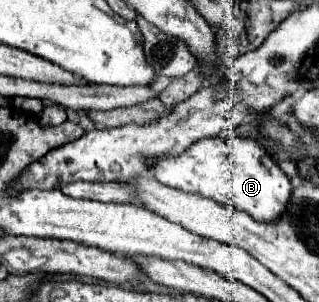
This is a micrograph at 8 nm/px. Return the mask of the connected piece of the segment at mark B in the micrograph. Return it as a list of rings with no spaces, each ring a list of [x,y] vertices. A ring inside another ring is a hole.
[[[236,134],[228,138],[202,138],[188,146],[184,154],[166,156],[154,162],[150,170],[154,178],[166,186],[200,194],[218,204],[236,206],[258,222],[272,222],[274,218],[280,218],[292,192],[288,176],[272,160],[268,150],[256,140],[240,138]]]

